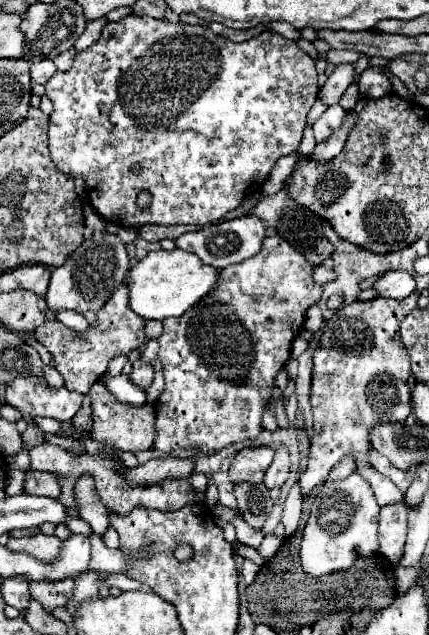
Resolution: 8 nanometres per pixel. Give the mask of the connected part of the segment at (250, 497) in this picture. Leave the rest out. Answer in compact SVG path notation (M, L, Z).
M240 482L234 484L234 496L238 500L238 510L244 514L244 520L260 530L266 516L272 510L272 500L268 494L268 488L264 484L248 484Z

